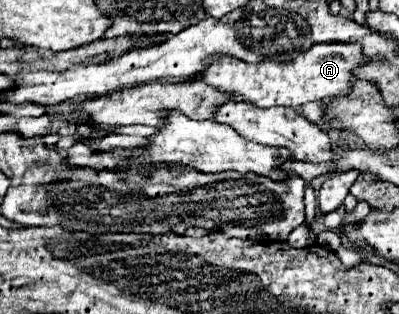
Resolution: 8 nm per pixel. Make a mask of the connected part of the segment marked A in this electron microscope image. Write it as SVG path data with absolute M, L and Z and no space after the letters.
M323 42L323 44L313 44L309 50L287 62L263 60L257 64L249 64L239 58L231 58L229 54L213 56L199 74L199 78L205 84L213 86L215 90L221 90L235 100L245 100L259 108L269 108L269 106L301 108L307 102L347 94L347 90L355 80L351 76L351 70L361 62L365 62L361 46Z

